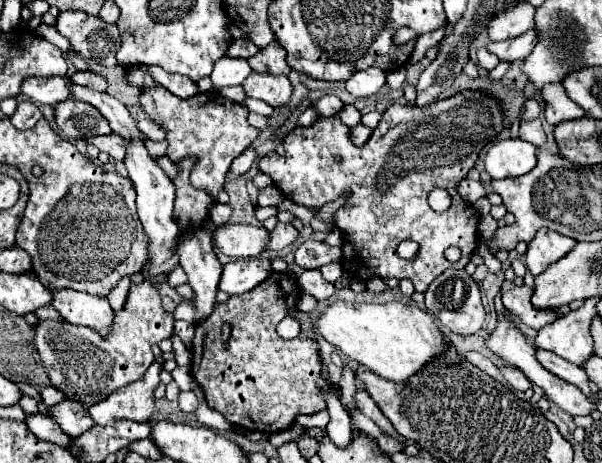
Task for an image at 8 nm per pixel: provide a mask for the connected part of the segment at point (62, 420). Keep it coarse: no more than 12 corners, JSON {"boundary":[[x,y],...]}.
{"boundary":[[69,399],[49,407],[49,417],[71,437],[93,425]]}

